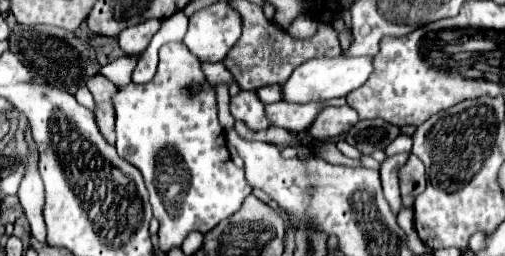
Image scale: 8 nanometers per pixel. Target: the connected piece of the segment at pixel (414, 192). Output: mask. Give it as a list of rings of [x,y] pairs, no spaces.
[[[409,154],[407,164],[399,170],[399,180],[401,180],[403,206],[413,206],[415,198],[425,188],[425,166],[415,154]]]

